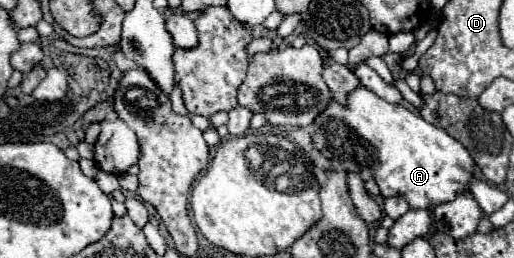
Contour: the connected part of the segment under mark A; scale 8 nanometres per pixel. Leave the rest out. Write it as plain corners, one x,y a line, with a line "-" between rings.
357,87
357,91
349,95
347,107
341,107
333,101
313,121
313,143
327,159
337,159
345,171
357,171
363,177
363,181
373,177
385,199
397,195
405,197
405,201
413,209
431,209
441,203
453,201
455,195
459,195
461,191
469,191
469,183
475,177
473,157
447,131
427,123
425,119
401,105
391,105
383,101
365,87

